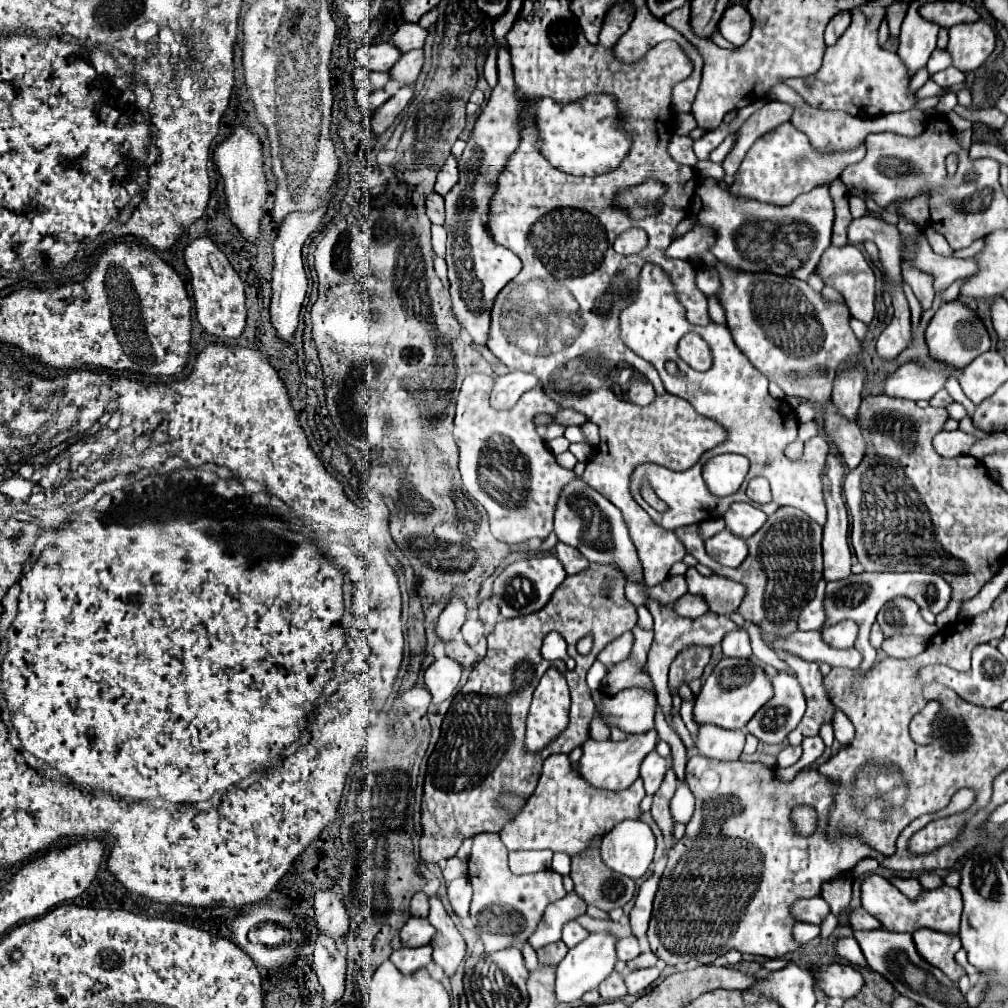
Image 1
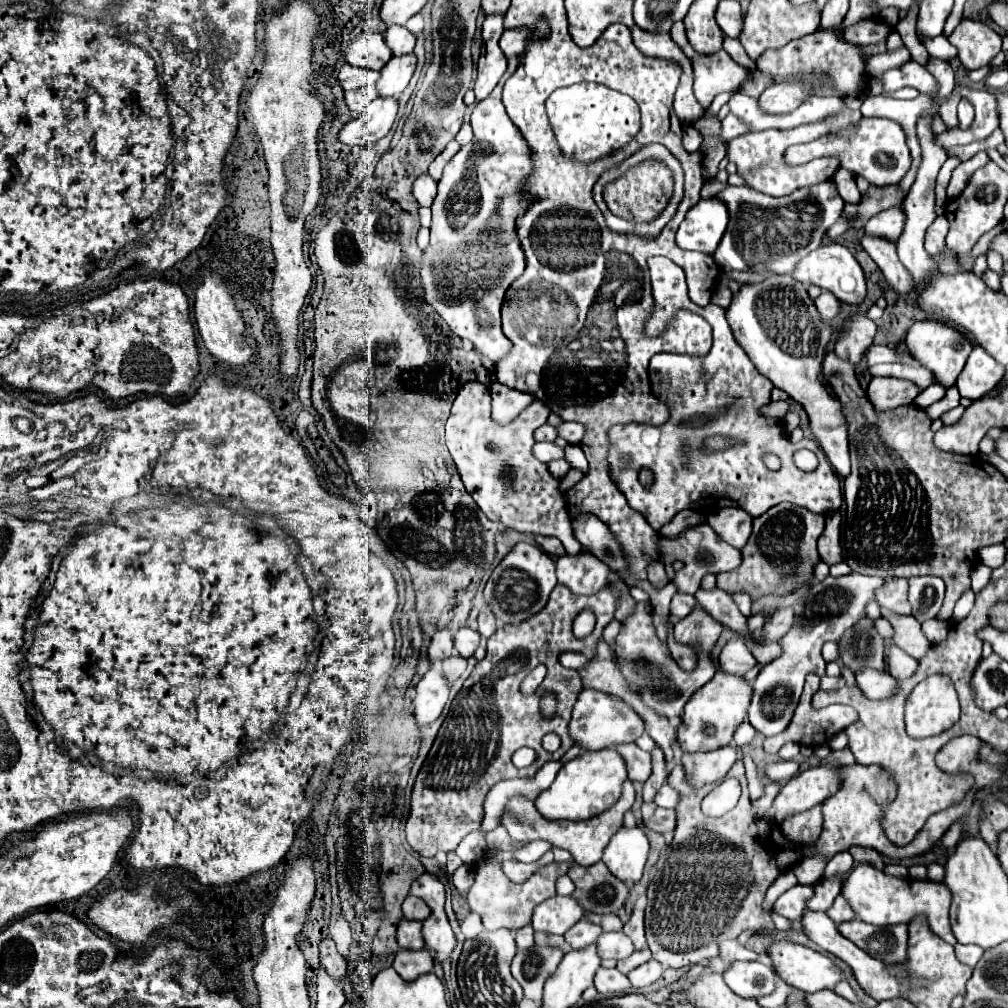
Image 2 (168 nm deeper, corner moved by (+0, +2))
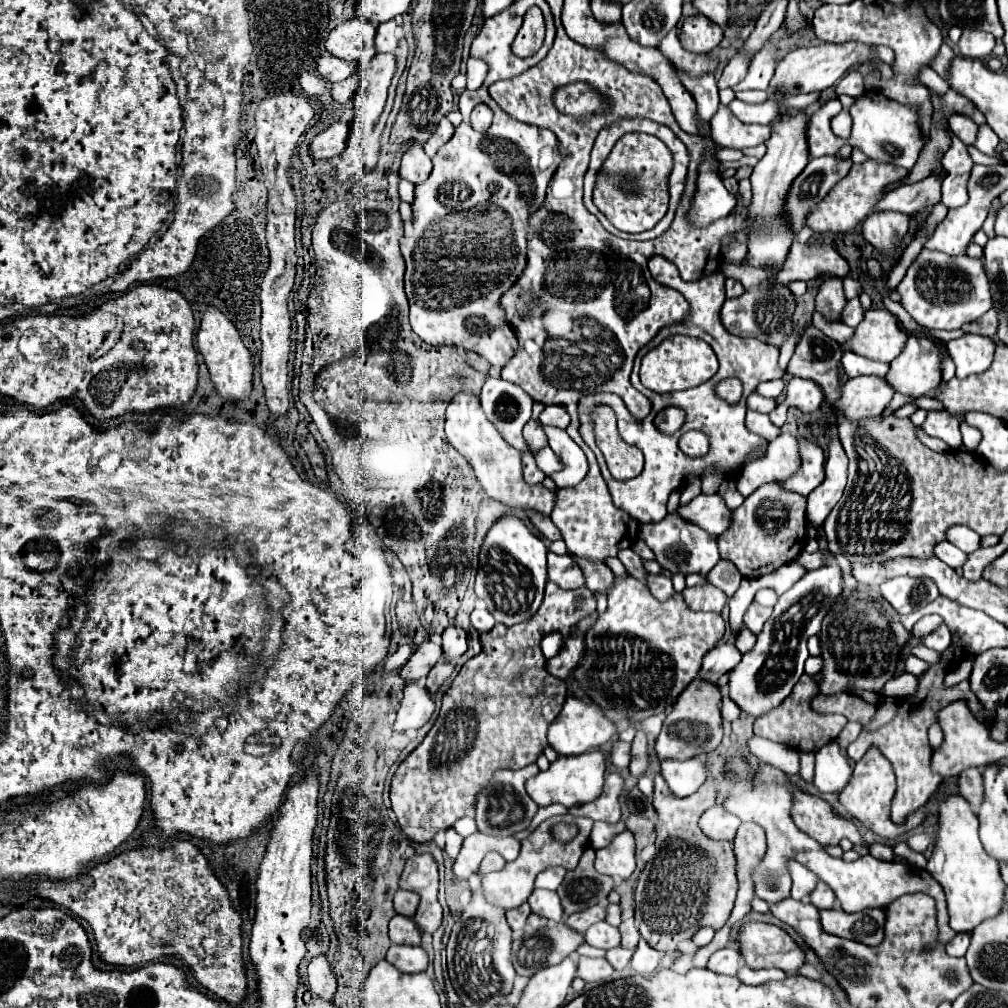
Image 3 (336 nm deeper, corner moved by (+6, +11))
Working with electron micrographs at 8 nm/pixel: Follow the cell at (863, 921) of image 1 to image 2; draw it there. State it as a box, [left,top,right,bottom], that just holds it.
[826,895,854,923]

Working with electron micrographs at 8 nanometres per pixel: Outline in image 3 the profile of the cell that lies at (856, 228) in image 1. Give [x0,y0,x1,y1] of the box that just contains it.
[874,176,940,214]

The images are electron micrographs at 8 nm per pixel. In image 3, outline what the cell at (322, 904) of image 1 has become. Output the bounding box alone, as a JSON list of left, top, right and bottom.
[308,954,336,1000]

